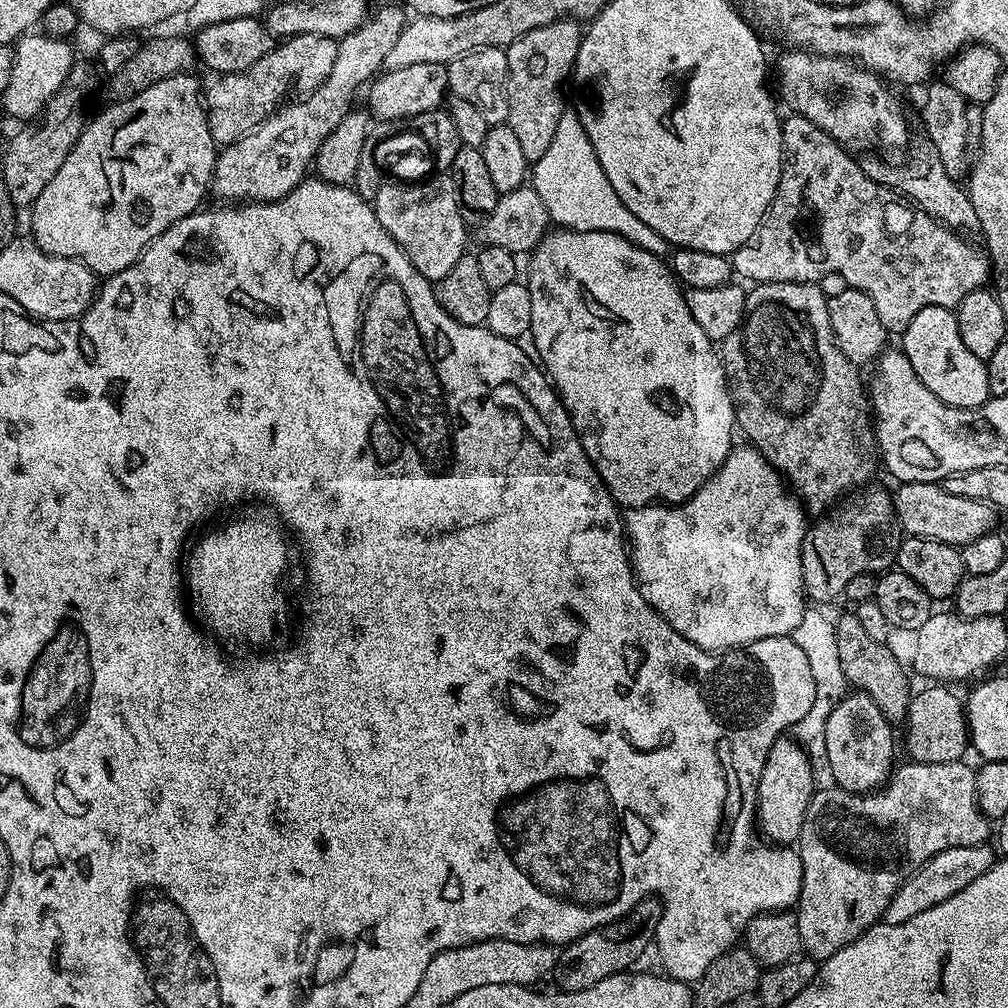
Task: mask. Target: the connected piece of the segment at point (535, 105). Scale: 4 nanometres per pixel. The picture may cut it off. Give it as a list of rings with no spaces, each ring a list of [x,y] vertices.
[[[565,18],[550,22],[546,26],[538,26],[526,34],[522,34],[522,38],[509,44],[506,49],[508,53],[508,119],[506,123],[510,130],[514,130],[518,143],[522,146],[522,154],[526,154],[526,158],[530,162],[534,162],[538,158],[542,158],[542,154],[546,154],[546,150],[554,138],[554,130],[558,130],[558,118],[562,118],[562,114],[566,110],[564,92],[560,87],[567,80],[569,83],[570,77],[573,75],[581,35],[581,25],[571,18]]]

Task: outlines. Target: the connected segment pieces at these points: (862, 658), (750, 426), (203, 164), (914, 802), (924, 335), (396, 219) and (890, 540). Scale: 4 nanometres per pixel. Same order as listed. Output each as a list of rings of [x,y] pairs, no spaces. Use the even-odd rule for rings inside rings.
[[[848,610],[845,616],[836,616],[834,623],[839,661],[842,664],[842,672],[849,685],[853,689],[865,692],[870,698],[874,698],[878,710],[882,710],[882,714],[890,722],[903,721],[912,701],[914,688],[908,685],[909,673],[906,668],[906,673],[904,673],[899,658],[888,649],[889,645],[887,643],[874,642],[874,638],[870,638],[870,634],[866,634],[862,622],[858,622],[855,611]]]
[[[766,282],[749,287],[744,298],[744,318],[734,332],[719,345],[718,355],[724,365],[724,376],[728,380],[728,393],[732,395],[732,407],[736,410],[736,428],[744,431],[744,436],[748,439],[745,441],[751,447],[757,448],[766,458],[766,462],[774,465],[777,472],[784,477],[789,489],[798,497],[801,505],[811,515],[813,512],[813,517],[823,517],[833,505],[843,501],[849,494],[855,493],[857,489],[871,481],[868,479],[875,474],[876,464],[878,468],[878,449],[874,416],[870,411],[870,396],[866,391],[865,381],[863,384],[859,374],[856,373],[859,372],[857,365],[852,364],[850,358],[846,358],[846,354],[842,354],[842,350],[834,338],[828,313],[828,297],[822,294],[819,283]]]
[[[183,72],[177,76],[162,78],[162,82],[154,82],[154,86],[146,86],[146,90],[134,94],[129,100],[109,103],[109,108],[102,109],[93,120],[91,117],[85,123],[84,132],[78,138],[74,150],[70,150],[70,154],[66,154],[66,162],[62,162],[62,166],[58,166],[58,174],[54,174],[54,178],[50,178],[46,190],[42,190],[42,194],[38,194],[36,201],[30,205],[30,213],[32,212],[30,236],[35,240],[36,247],[51,256],[65,256],[71,260],[81,260],[91,272],[96,273],[97,277],[107,278],[130,267],[154,242],[154,238],[158,238],[170,226],[174,226],[174,222],[197,211],[205,203],[205,201],[203,202],[204,195],[209,195],[212,171],[216,169],[218,145],[208,125],[206,96],[202,91],[202,84],[200,88],[199,82],[194,77],[195,75]]]
[[[963,759],[937,764],[904,762],[888,777],[888,783],[874,792],[848,792],[835,786],[813,791],[798,841],[802,890],[794,912],[801,949],[813,960],[829,960],[842,946],[881,923],[890,898],[894,898],[902,882],[930,862],[934,854],[942,854],[942,850],[954,846],[982,844],[989,839],[990,821],[976,802],[976,773],[973,765],[964,763]]]
[[[926,306],[918,310],[918,314],[910,318],[910,326],[906,326],[906,330],[902,333],[902,340],[904,340],[902,351],[906,354],[910,366],[914,366],[916,377],[922,382],[922,386],[926,386],[926,390],[930,390],[930,394],[934,394],[934,398],[946,402],[946,406],[977,408],[990,398],[986,382],[986,363],[978,358],[978,354],[966,350],[966,342],[962,342],[962,334],[958,334],[958,322],[953,309]]]
[[[436,174],[423,182],[381,183],[374,201],[378,222],[398,242],[410,262],[428,280],[446,278],[458,258],[466,255],[468,228],[460,206],[460,195],[451,175]],[[433,179],[433,180],[432,180]]]
[[[872,487],[857,491],[805,531],[802,582],[807,599],[813,605],[826,606],[824,604],[831,600],[839,601],[844,595],[846,582],[850,582],[850,578],[858,578],[858,574],[883,574],[895,565],[902,533],[900,523],[896,521],[893,493]]]

